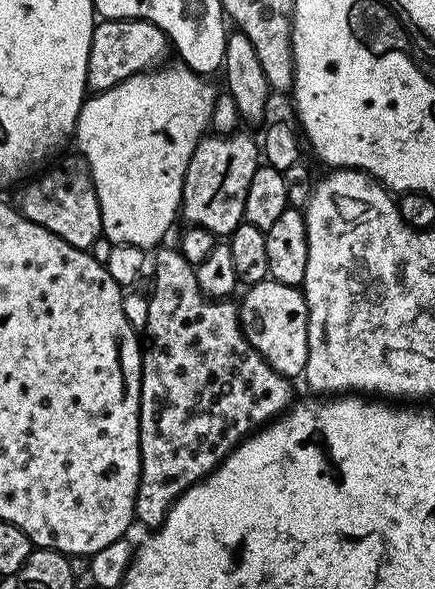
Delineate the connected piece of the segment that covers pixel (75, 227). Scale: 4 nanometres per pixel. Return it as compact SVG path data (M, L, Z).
M80 154L73 155L66 157L40 178L25 183L17 203L19 211L30 221L44 226L69 245L88 250L97 239L101 239L102 215L90 168Z

